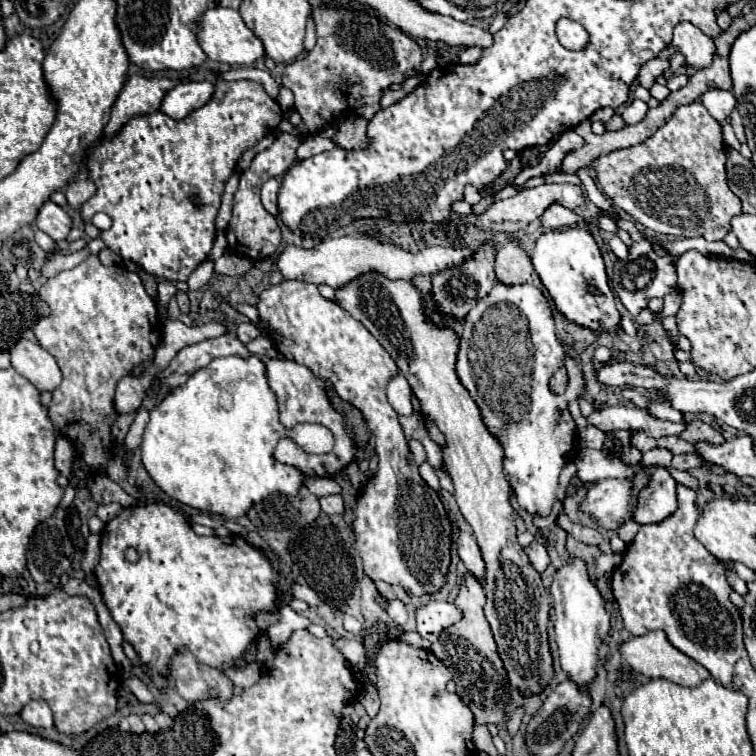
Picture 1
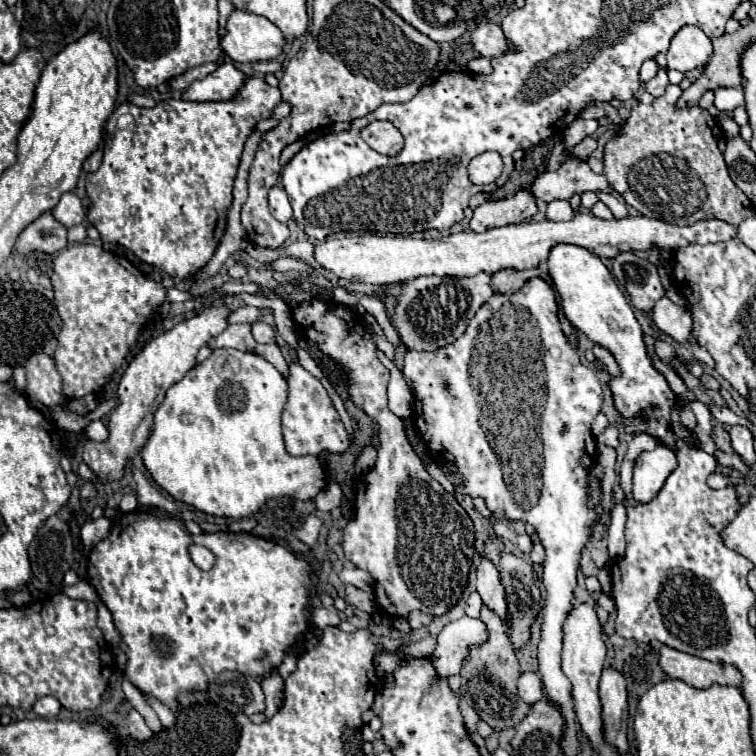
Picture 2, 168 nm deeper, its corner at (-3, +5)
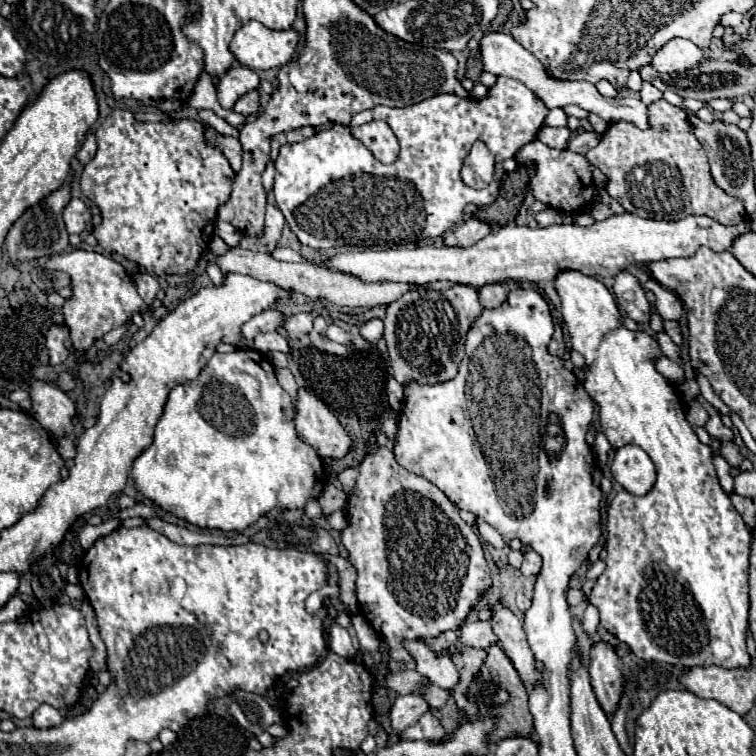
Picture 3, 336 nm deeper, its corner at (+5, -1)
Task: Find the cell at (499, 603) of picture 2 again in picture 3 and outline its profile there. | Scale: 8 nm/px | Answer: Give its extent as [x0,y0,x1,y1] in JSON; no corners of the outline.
[491,605,541,687]

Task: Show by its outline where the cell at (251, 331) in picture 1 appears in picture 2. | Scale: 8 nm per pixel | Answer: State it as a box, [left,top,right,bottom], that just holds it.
[251,321,275,343]

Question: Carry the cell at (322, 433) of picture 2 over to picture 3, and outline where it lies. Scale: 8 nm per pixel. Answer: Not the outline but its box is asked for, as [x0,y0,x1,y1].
[295,389,351,459]

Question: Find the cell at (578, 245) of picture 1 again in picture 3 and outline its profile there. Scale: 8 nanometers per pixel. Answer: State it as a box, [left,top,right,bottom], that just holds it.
[555,271,751,669]

